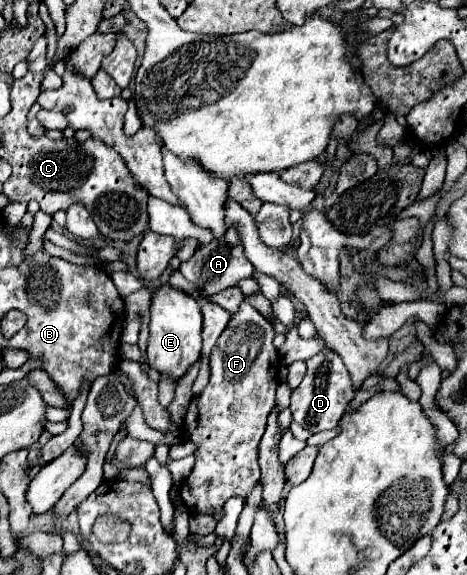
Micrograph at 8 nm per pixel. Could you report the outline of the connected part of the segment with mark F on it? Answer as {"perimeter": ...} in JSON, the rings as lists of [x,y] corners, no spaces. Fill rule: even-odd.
{"perimeter":[[[242,302],[236,314],[230,316],[230,324],[224,328],[218,344],[212,348],[210,356],[210,382],[200,396],[194,396],[188,414],[184,418],[184,438],[196,442],[196,466],[190,476],[180,486],[180,498],[184,500],[190,512],[200,512],[214,508],[214,512],[222,510],[228,498],[240,494],[248,496],[256,482],[260,480],[258,468],[258,442],[262,432],[266,430],[266,418],[274,408],[274,392],[278,388],[278,350],[272,346],[274,330],[272,324],[248,302]]]}

